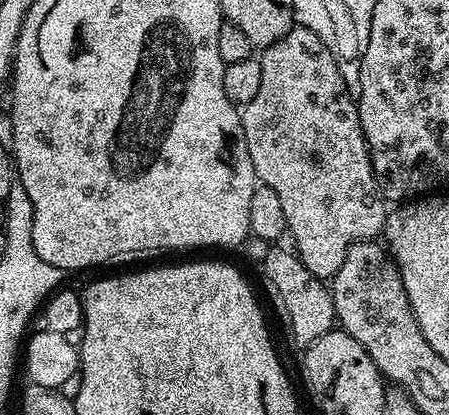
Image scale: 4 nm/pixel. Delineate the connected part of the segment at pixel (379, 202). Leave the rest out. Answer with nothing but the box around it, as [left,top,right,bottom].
[240,24,388,280]

